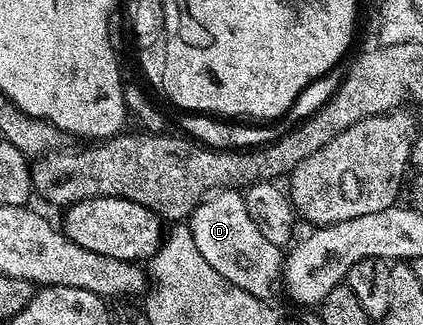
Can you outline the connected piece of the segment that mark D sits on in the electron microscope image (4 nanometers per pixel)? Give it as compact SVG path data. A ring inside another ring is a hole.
M226 188L206 193L187 219L199 256L231 284L251 292L251 296L268 299L283 278L283 250L278 243L267 240L259 232L253 214L247 212L244 193L237 188Z

